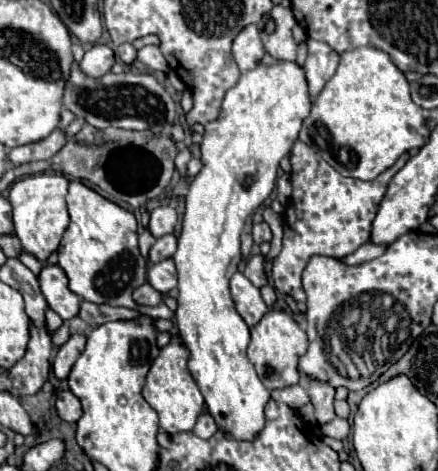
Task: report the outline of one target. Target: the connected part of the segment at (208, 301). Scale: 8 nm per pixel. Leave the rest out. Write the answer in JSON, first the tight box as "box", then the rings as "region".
{"box":[173,62,311,440],"region":[[[275,62],[271,66],[257,66],[241,74],[239,82],[227,90],[217,120],[205,124],[201,142],[201,172],[193,178],[185,196],[183,228],[179,234],[179,246],[173,254],[179,274],[179,298],[177,298],[177,328],[183,344],[189,348],[189,372],[195,378],[209,414],[217,420],[217,426],[227,436],[237,440],[253,440],[253,436],[265,426],[263,408],[269,402],[269,390],[261,384],[253,364],[247,360],[249,328],[235,310],[229,280],[239,270],[241,262],[241,232],[245,220],[269,198],[277,180],[277,168],[283,156],[287,156],[297,140],[301,122],[309,116],[311,98],[305,84],[303,68],[295,62]]]}

